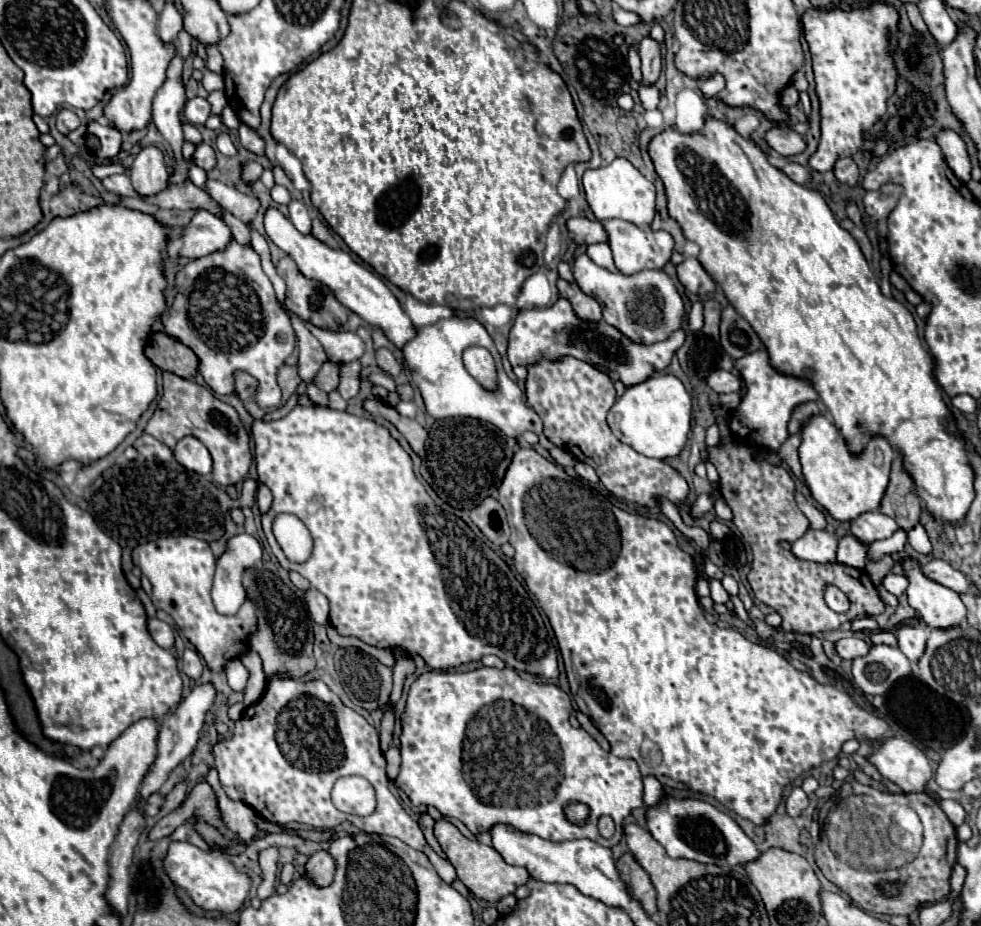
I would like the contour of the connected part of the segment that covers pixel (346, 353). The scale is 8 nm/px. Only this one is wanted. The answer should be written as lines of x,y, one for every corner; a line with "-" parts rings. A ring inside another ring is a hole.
306,324
306,326
320,340
324,352
328,354
328,360
334,362
334,364
354,362
354,360
358,360
364,354
364,342
354,332
338,332
338,334
332,334
332,332
320,330
320,328
310,326
310,324

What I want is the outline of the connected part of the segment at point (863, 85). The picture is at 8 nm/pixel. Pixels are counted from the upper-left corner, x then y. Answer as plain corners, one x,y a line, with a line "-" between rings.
888,4
852,10
808,8
802,16
804,36
812,54
816,92
820,98
822,136
818,150
808,160
816,172
834,168
840,156
852,156
862,146
862,132
870,130
886,112
886,102
896,90
898,72
886,54
888,38
896,28
898,14

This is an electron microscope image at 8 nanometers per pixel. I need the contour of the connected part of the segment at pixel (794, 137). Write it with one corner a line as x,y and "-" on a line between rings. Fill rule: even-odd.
788,126
770,128
766,132
764,140
768,142
770,148
774,148
782,156
794,156
794,154
800,154
806,148
806,142
802,140
802,136

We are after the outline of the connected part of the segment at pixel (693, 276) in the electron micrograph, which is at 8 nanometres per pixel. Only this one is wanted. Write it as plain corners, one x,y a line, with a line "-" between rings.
684,258
684,262
676,270
678,270
680,284
688,292
698,294
700,298
714,294
714,290
716,290
714,280
706,274
706,270
700,266
700,262
696,258

